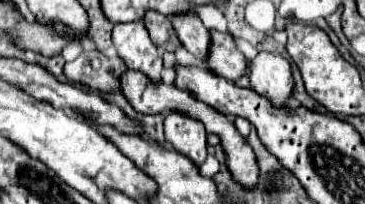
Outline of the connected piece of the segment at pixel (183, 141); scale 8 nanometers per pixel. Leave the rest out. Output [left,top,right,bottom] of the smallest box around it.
[165,110,207,164]

